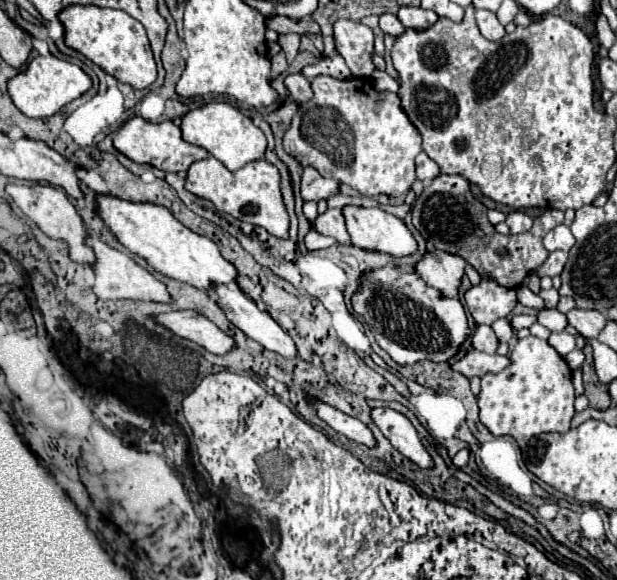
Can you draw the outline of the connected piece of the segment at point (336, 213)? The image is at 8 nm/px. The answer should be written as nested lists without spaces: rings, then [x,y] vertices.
[[[328,209],[326,213],[320,213],[314,221],[314,229],[322,235],[334,237],[338,243],[350,243],[350,235],[346,231],[340,209]]]

